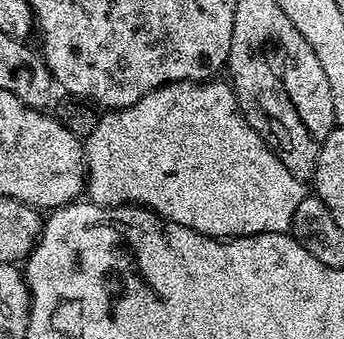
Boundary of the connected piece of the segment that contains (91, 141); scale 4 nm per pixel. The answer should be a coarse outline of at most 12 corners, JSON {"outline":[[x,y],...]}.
{"outline":[[220,78],[105,111],[86,196],[203,236],[306,195]]}

